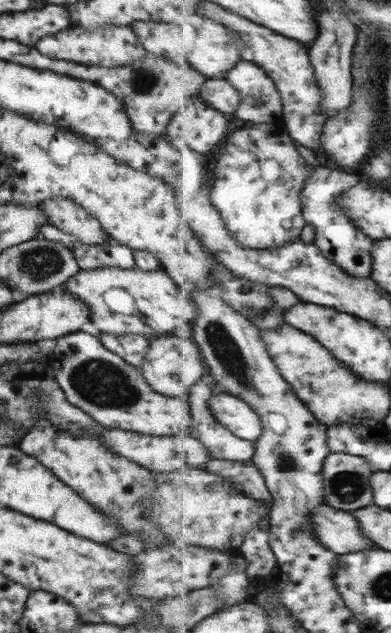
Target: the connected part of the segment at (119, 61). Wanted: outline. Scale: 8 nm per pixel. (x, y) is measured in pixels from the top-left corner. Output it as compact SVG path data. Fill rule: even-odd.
M112 25L112 29L108 29L108 27L97 28L94 33L84 31L84 29L62 29L54 35L42 37L36 43L36 51L50 57L50 59L76 59L72 63L106 68L134 64L144 57L146 52L128 25L126 27Z

